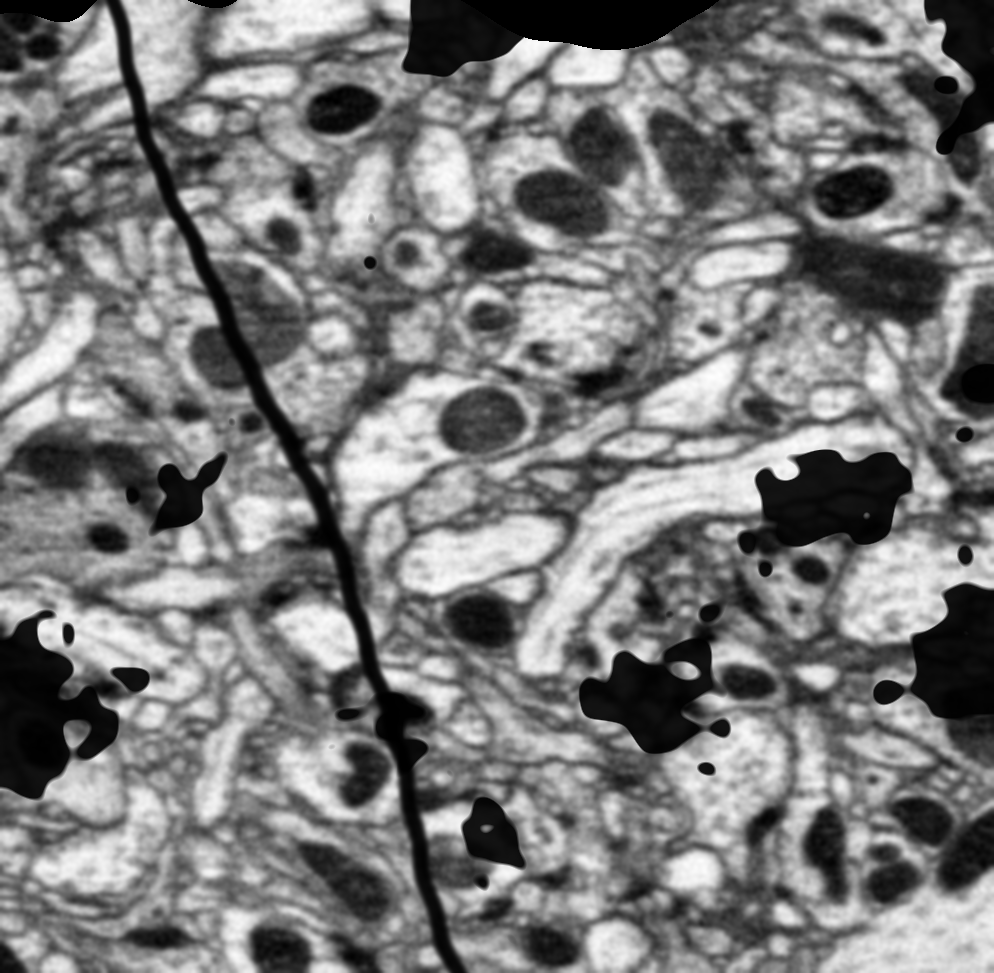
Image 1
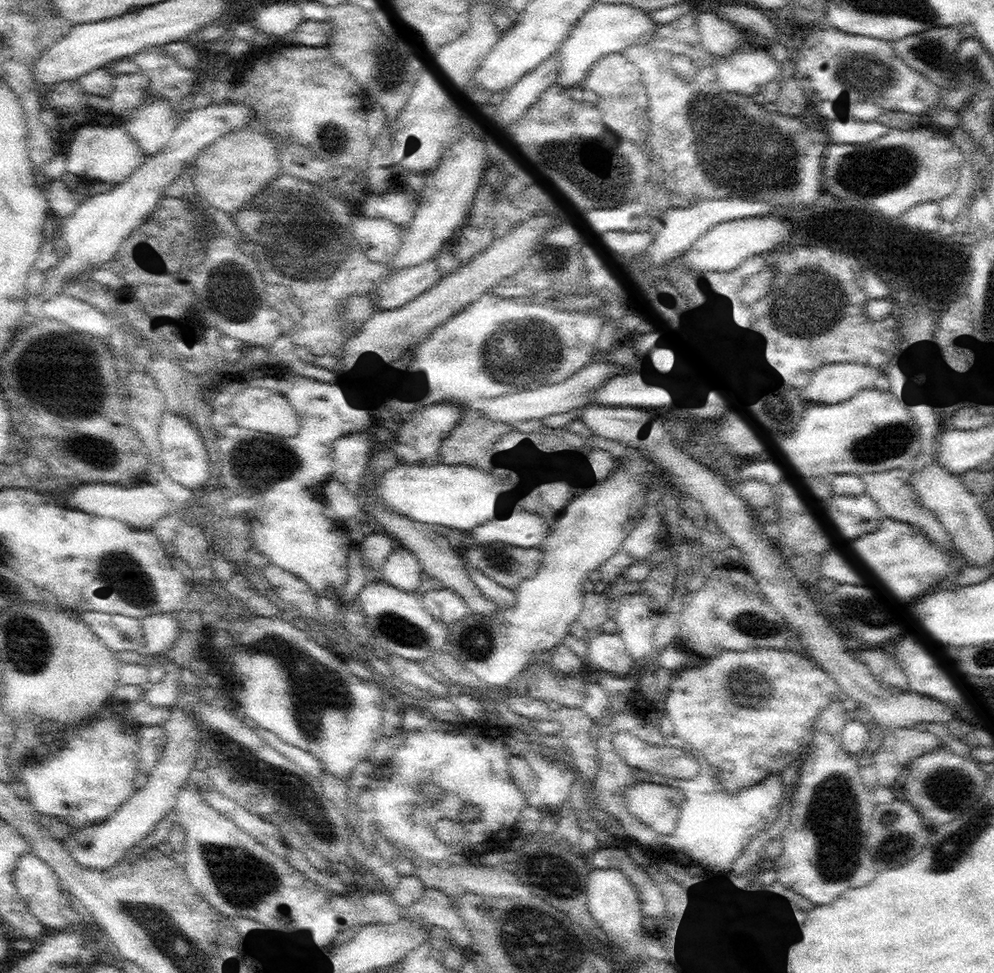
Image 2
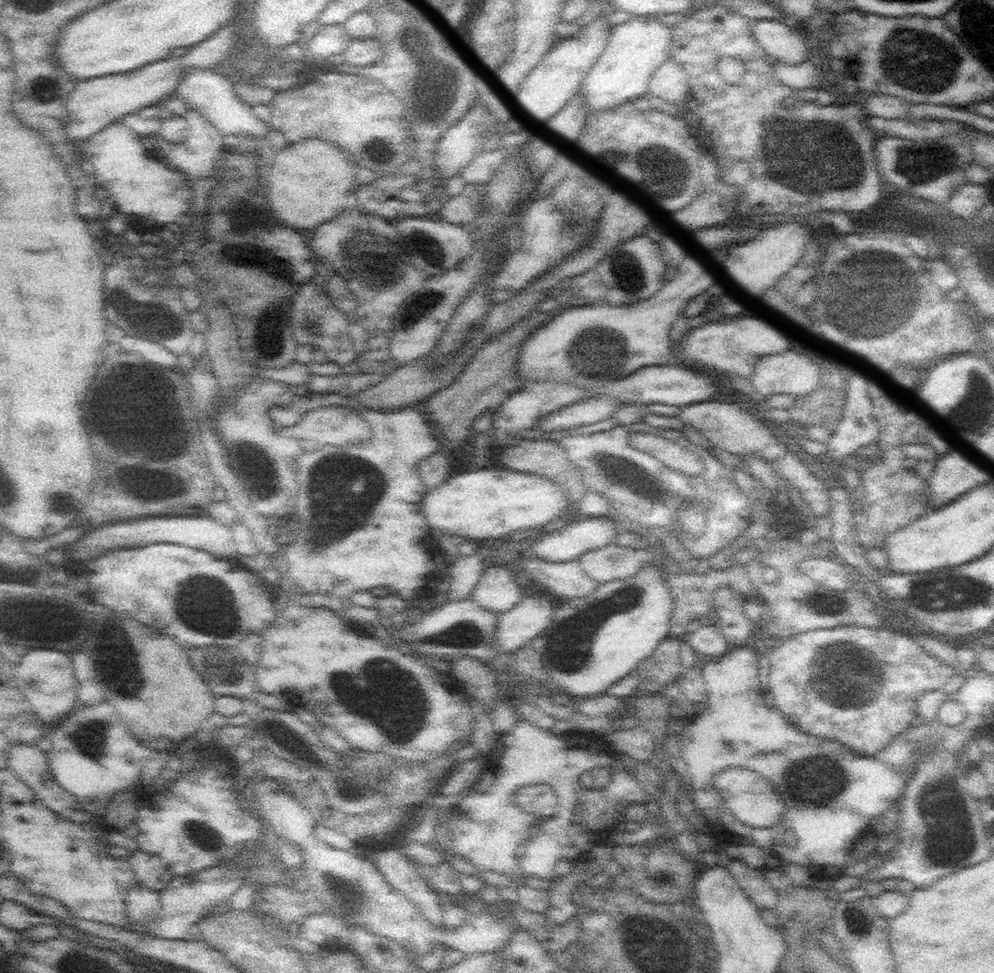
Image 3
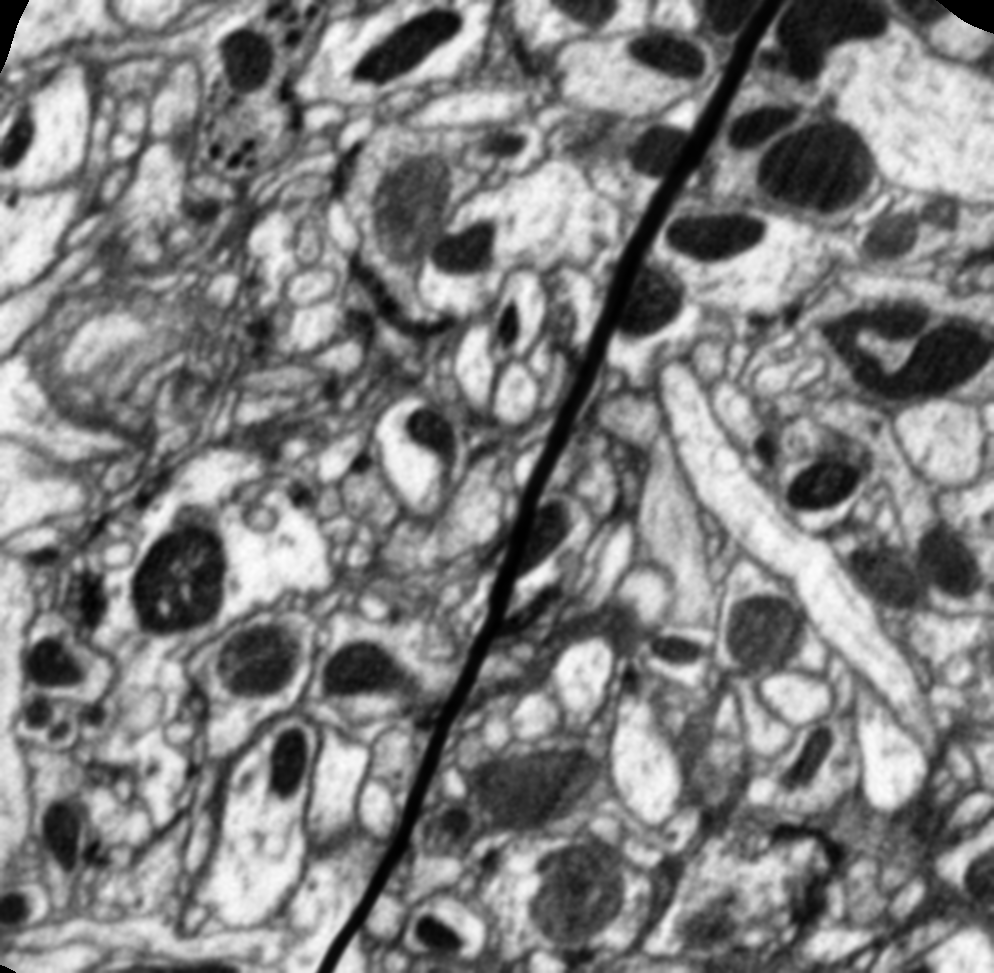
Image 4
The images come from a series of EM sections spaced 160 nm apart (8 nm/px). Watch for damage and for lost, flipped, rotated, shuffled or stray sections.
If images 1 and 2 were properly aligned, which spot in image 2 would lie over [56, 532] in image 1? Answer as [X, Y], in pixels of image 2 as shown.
[54, 446]

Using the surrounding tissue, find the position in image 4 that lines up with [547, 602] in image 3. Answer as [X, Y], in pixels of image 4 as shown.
[485, 441]

